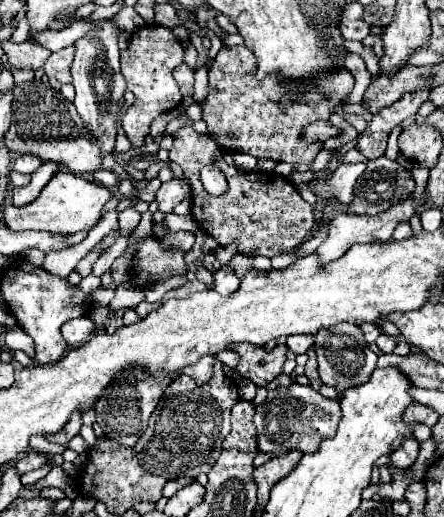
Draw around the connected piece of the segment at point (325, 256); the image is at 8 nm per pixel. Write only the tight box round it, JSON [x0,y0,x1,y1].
[317,199,419,263]

